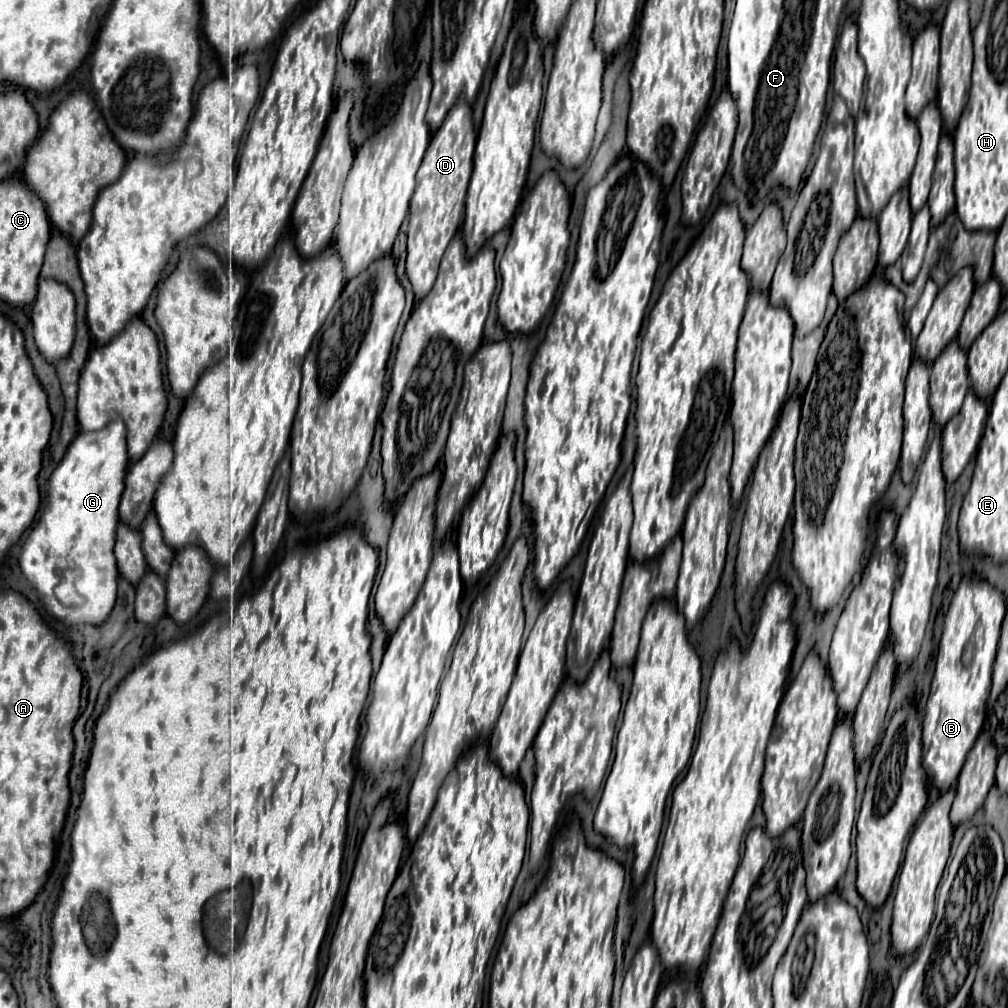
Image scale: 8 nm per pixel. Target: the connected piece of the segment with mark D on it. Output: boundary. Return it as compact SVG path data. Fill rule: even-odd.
M458 97L456 105L448 111L440 129L432 135L426 155L416 173L416 189L410 201L408 223L408 259L406 275L414 287L416 301L420 301L434 285L440 259L456 233L462 213L466 187L472 173L472 149L476 145L476 129L472 123L472 111L464 97Z

